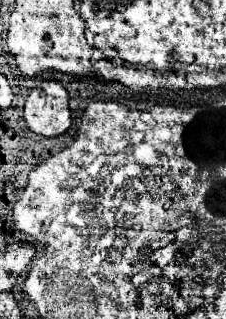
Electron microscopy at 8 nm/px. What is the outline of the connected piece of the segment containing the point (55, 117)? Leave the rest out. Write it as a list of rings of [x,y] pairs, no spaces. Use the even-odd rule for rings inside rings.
[[[43,81],[41,87],[31,89],[23,117],[33,133],[55,137],[72,125],[72,114],[67,105],[67,91],[59,81]]]

